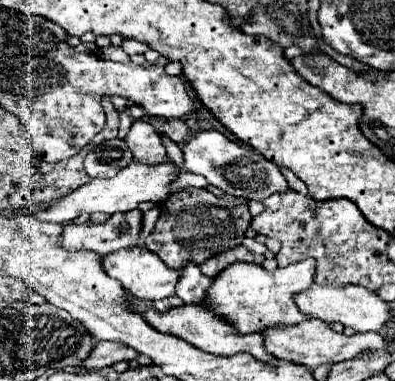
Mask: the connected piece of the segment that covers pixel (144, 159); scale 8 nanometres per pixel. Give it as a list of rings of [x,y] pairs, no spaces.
[[[141,119],[133,121],[133,127],[131,127],[125,143],[129,145],[129,149],[133,153],[133,161],[137,161],[137,163],[145,163],[151,167],[169,163],[161,137],[157,135],[155,127],[147,121],[141,121]]]

